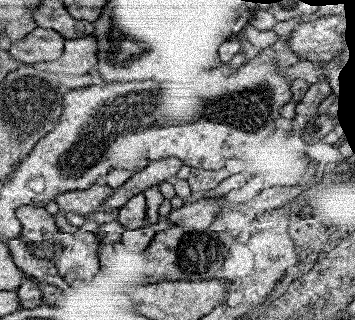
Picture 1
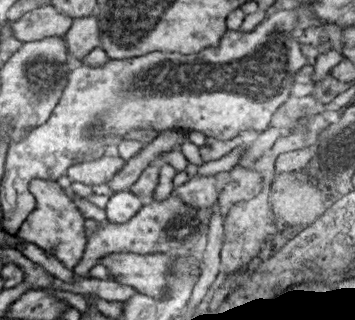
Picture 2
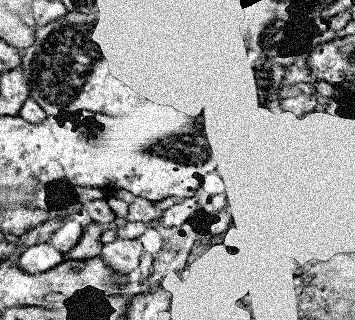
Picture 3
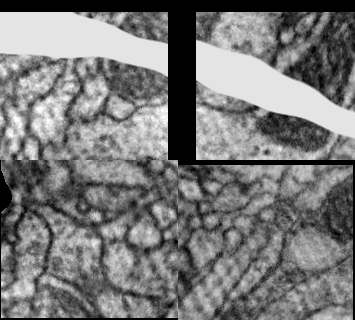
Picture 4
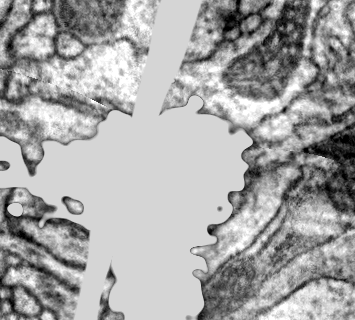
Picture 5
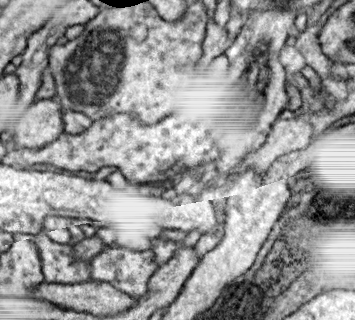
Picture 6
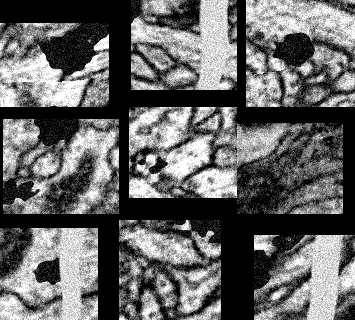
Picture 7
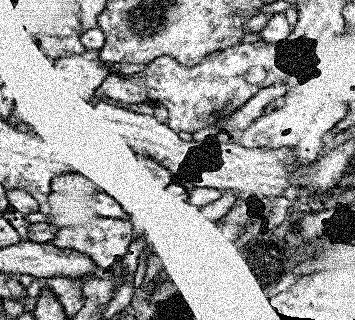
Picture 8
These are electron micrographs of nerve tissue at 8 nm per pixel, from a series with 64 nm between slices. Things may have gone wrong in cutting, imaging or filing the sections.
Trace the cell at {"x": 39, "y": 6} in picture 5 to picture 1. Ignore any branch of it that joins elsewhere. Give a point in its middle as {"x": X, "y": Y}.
{"x": 52, "y": 17}

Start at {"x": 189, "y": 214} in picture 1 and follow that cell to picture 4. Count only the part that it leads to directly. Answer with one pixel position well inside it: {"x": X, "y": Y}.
{"x": 205, "y": 247}

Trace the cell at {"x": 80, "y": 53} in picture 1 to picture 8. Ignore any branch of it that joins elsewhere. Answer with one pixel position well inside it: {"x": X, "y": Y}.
{"x": 76, "y": 77}

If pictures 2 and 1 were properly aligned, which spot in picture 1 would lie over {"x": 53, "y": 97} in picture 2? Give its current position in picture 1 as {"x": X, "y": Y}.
{"x": 41, "y": 123}

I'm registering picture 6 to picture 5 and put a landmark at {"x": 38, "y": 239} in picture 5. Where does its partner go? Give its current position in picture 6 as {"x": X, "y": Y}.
{"x": 78, "y": 304}

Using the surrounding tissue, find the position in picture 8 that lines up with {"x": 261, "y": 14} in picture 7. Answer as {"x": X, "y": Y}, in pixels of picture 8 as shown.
{"x": 0, "y": 158}

